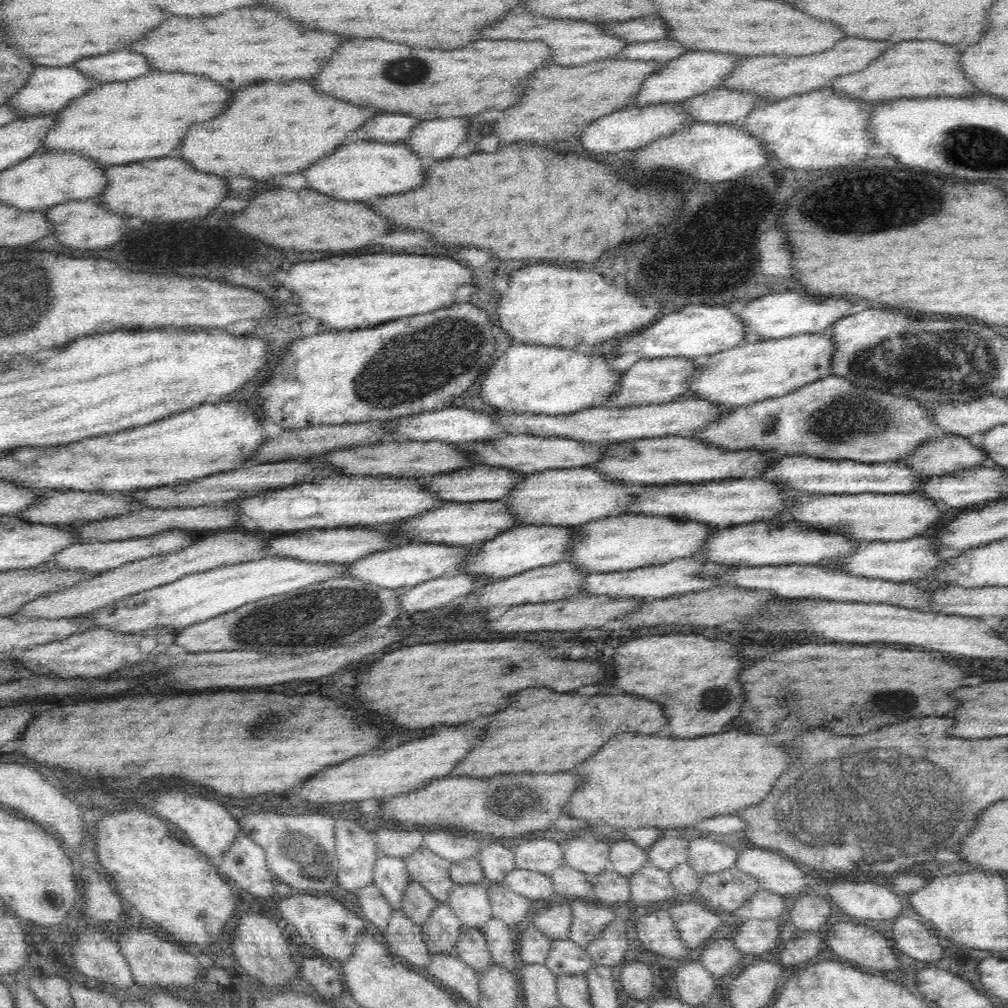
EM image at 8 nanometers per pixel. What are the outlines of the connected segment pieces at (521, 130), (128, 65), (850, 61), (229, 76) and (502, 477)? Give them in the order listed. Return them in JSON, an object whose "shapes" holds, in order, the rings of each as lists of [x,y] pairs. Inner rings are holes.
{"shapes":[[[[622,58],[606,59],[578,68],[542,68],[530,78],[522,100],[514,108],[508,108],[502,120],[494,122],[492,134],[508,144],[532,140],[542,146],[580,136],[594,120],[626,109],[640,92],[642,82],[658,68],[662,68],[662,63]]],[[[118,50],[98,58],[86,58],[78,64],[72,64],[72,67],[80,70],[80,73],[84,72],[84,75],[90,75],[101,84],[134,80],[152,72],[152,66],[144,56],[128,50]]],[[[846,38],[846,40],[842,40],[842,44],[834,46],[828,52],[820,52],[820,54],[746,57],[738,60],[738,64],[722,80],[720,87],[752,92],[768,99],[774,97],[786,99],[791,96],[800,96],[807,92],[828,87],[828,84],[832,84],[834,78],[864,70],[868,64],[872,64],[876,58],[880,58],[888,48],[892,48],[892,46],[886,44],[886,42],[864,40],[864,38]]],[[[256,6],[230,10],[220,16],[172,18],[136,46],[130,46],[130,50],[144,54],[156,70],[202,74],[236,92],[266,80],[316,76],[340,46],[342,38],[338,34],[304,28],[280,10]]],[[[478,465],[472,467],[464,467],[452,472],[440,473],[434,476],[416,478],[420,485],[424,485],[426,489],[430,489],[438,499],[442,499],[445,505],[452,503],[468,504],[474,501],[493,501],[506,498],[522,480],[525,475],[514,471],[514,469],[506,469],[504,467],[494,467],[490,465]]]]}

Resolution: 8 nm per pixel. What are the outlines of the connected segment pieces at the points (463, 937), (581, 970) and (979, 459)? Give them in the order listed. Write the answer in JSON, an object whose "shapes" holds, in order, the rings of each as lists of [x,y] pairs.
{"shapes":[[[[464,925],[460,926],[455,952],[462,959],[462,962],[470,965],[479,974],[493,962],[480,929]]],[[[566,938],[551,941],[551,948],[544,964],[554,973],[554,976],[564,973],[585,977],[594,962],[582,947],[578,947],[574,941]]],[[[946,436],[937,441],[922,444],[912,456],[898,460],[902,465],[916,469],[916,473],[931,477],[944,476],[987,464],[986,451],[976,445],[975,438]]]]}

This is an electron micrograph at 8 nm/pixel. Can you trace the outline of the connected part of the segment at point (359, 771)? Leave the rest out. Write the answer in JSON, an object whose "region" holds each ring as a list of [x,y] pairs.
{"region":[[[450,726],[440,730],[438,734],[430,734],[420,740],[406,742],[402,746],[396,746],[382,754],[368,754],[368,756],[356,756],[352,760],[346,760],[344,764],[338,764],[334,768],[322,770],[318,776],[308,780],[304,786],[296,788],[294,794],[308,800],[308,802],[360,802],[368,798],[382,798],[388,800],[404,792],[410,792],[429,782],[448,777],[450,772],[462,762],[464,756],[468,756],[474,748],[478,748],[482,740],[484,730],[482,728],[462,728],[462,726]]]}

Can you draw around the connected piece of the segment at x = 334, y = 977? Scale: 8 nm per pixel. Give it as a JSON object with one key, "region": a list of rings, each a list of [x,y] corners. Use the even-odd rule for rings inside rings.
{"region":[[[304,957],[298,968],[302,978],[313,986],[313,993],[321,1000],[332,1002],[342,990],[340,969],[334,963],[322,957]]]}

